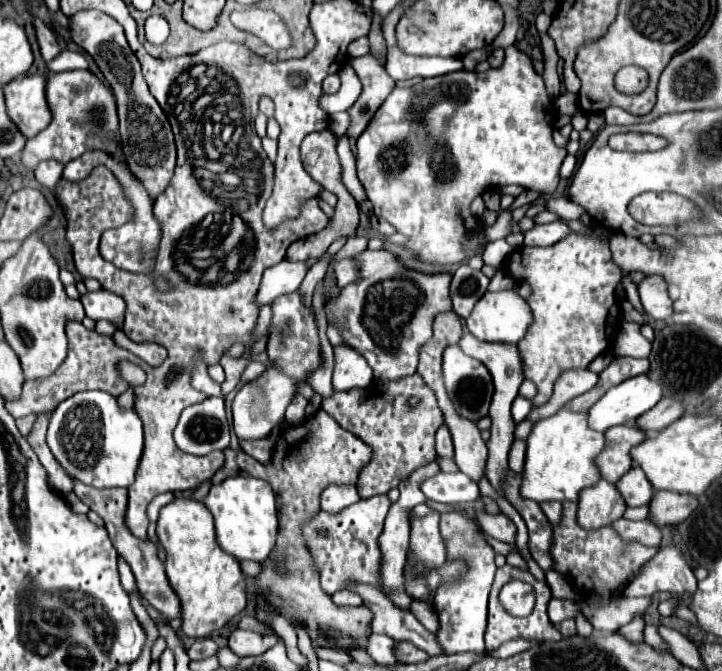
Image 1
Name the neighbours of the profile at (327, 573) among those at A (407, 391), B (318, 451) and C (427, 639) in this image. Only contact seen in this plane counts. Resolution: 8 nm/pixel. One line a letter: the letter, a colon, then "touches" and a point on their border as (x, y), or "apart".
A: touches (373, 496)
B: touches (312, 554)
C: touches (362, 584)

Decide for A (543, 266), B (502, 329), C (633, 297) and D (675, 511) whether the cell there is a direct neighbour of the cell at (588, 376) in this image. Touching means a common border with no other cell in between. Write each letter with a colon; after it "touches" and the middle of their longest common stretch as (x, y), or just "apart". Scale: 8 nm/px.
A: touches (554, 383)
B: apart
C: apart
D: apart

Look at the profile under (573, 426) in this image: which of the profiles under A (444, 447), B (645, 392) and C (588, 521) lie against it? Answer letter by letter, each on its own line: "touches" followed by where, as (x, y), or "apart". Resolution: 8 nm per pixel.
A: apart
B: touches (589, 424)
C: touches (585, 488)

